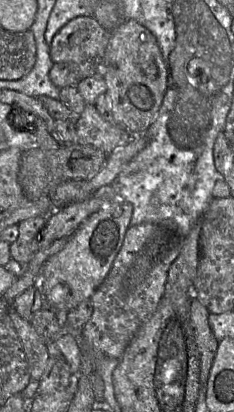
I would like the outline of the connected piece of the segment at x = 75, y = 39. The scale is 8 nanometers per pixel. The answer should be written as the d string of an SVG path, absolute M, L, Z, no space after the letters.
M79 16L66 23L53 37L49 46L49 55L53 63L66 63L77 75L78 81L102 73L102 62L110 33L93 17Z

